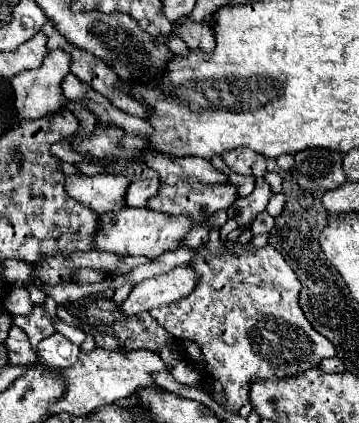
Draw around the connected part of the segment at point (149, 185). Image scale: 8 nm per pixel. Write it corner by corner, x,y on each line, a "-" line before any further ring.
157,177
131,183
129,189
127,189
127,193
125,193
125,203
129,207
145,207
147,201
157,195
159,185
161,185
161,181

